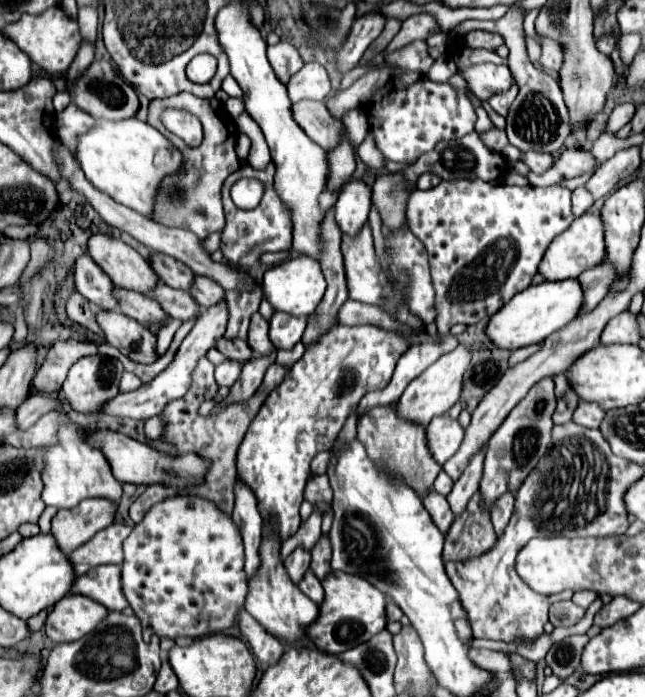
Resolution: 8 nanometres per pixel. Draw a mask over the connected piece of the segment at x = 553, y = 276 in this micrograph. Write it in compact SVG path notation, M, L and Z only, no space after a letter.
M585 213L577 217L569 229L565 229L557 239L547 247L539 273L547 281L563 281L563 279L577 279L583 271L599 265L605 257L605 241L603 241L603 223L601 217Z

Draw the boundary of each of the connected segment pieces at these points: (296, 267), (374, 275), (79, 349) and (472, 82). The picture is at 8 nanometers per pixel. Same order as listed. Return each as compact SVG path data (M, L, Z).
M297 255L267 269L263 277L263 287L269 303L277 311L285 311L295 317L309 317L317 309L317 303L323 299L327 285L317 259L303 259L303 255Z
M361 227L353 237L341 237L341 253L345 261L345 277L349 297L361 303L379 305L383 303L383 277L377 267L371 227Z
M57 341L49 351L43 361L43 365L37 369L31 387L35 391L43 393L57 393L61 391L69 367L79 361L85 355L97 355L97 349L91 341Z
M493 63L471 65L461 69L459 75L467 79L469 91L477 95L477 99L489 99L501 91L507 91L513 83L507 65L493 65Z

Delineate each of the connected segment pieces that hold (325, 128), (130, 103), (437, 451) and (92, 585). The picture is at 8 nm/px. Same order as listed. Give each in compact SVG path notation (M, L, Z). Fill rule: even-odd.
M303 99L301 103L293 103L291 111L297 125L323 149L335 147L339 143L343 123L331 117L325 103Z
M95 59L89 65L89 69L81 75L81 79L75 83L75 87L71 87L69 91L75 95L75 105L87 111L93 119L109 119L109 121L129 119L129 117L135 117L135 113L139 111L139 99L135 89L127 81L117 77L111 63L107 61Z
M449 415L435 417L425 427L427 447L439 465L443 465L449 457L453 457L457 453L461 441L463 441L463 435L465 435L465 431L459 425L459 421L451 419Z
M101 565L85 575L77 577L71 593L81 593L101 603L109 611L121 611L127 607L125 595L121 591L121 567L119 565Z

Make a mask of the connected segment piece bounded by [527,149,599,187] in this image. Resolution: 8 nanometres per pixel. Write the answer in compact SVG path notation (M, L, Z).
M563 149L561 155L555 159L555 165L549 171L545 171L543 175L529 173L527 179L533 187L547 187L563 179L579 177L583 173L595 173L597 169L599 169L599 161L589 151Z

